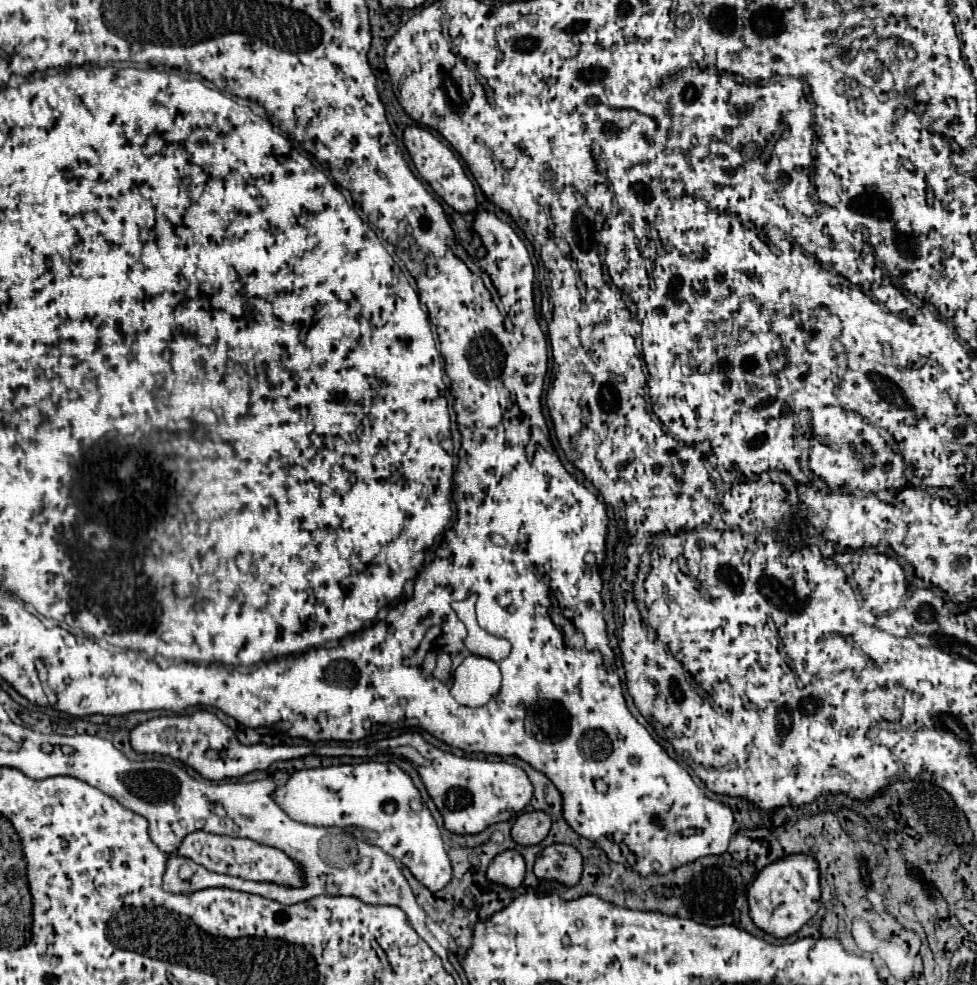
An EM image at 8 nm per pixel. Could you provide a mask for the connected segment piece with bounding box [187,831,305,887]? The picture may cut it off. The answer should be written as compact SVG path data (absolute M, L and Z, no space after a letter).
M195 831L187 835L187 845L193 845L193 859L195 863L207 867L209 871L215 873L225 873L225 875L235 875L241 879L251 879L251 881L271 881L271 883L281 883L281 885L293 885L293 887L303 887L303 869L289 859L283 851L259 845L251 839L239 839L239 837L225 837L225 835L213 835L207 831Z

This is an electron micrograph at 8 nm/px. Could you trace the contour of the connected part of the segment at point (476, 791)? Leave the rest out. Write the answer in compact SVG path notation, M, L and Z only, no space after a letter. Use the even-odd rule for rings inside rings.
M403 733L393 739L383 739L379 743L383 751L389 751L399 745L413 745L419 749L419 753L431 761L429 767L421 767L417 773L437 805L445 829L459 835L475 835L485 831L485 827L495 825L499 821L509 821L513 815L517 815L533 797L533 787L527 777L527 773L511 765L507 761L481 761L481 759L467 759L457 757L449 751L441 751L433 745L429 745L419 733Z

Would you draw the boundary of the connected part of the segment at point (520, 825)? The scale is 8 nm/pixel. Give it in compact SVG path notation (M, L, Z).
M531 811L517 817L511 829L511 839L519 845L541 843L551 829L551 819L543 811Z

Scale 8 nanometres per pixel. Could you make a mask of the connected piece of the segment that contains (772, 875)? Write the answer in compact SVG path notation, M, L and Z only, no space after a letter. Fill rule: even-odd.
M789 855L764 867L755 876L755 883L747 893L749 915L753 923L777 939L795 935L819 909L821 887L817 863L809 855Z

